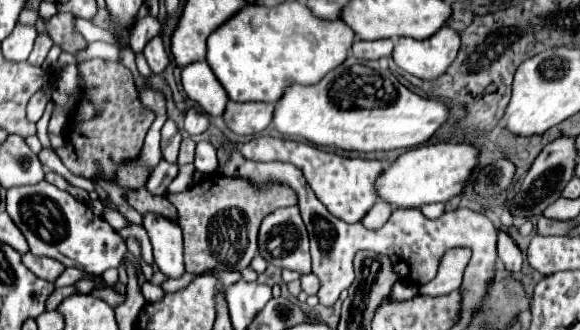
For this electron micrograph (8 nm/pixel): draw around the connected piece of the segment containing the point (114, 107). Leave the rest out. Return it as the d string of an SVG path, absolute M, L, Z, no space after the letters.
M91 58L87 62L77 62L77 70L85 82L83 94L93 104L95 116L87 122L77 124L77 110L71 110L67 126L63 130L65 144L55 152L75 176L83 176L87 180L107 180L115 184L115 174L121 162L135 160L141 154L145 134L151 128L155 114L141 104L137 84L123 64L109 62L103 58Z

